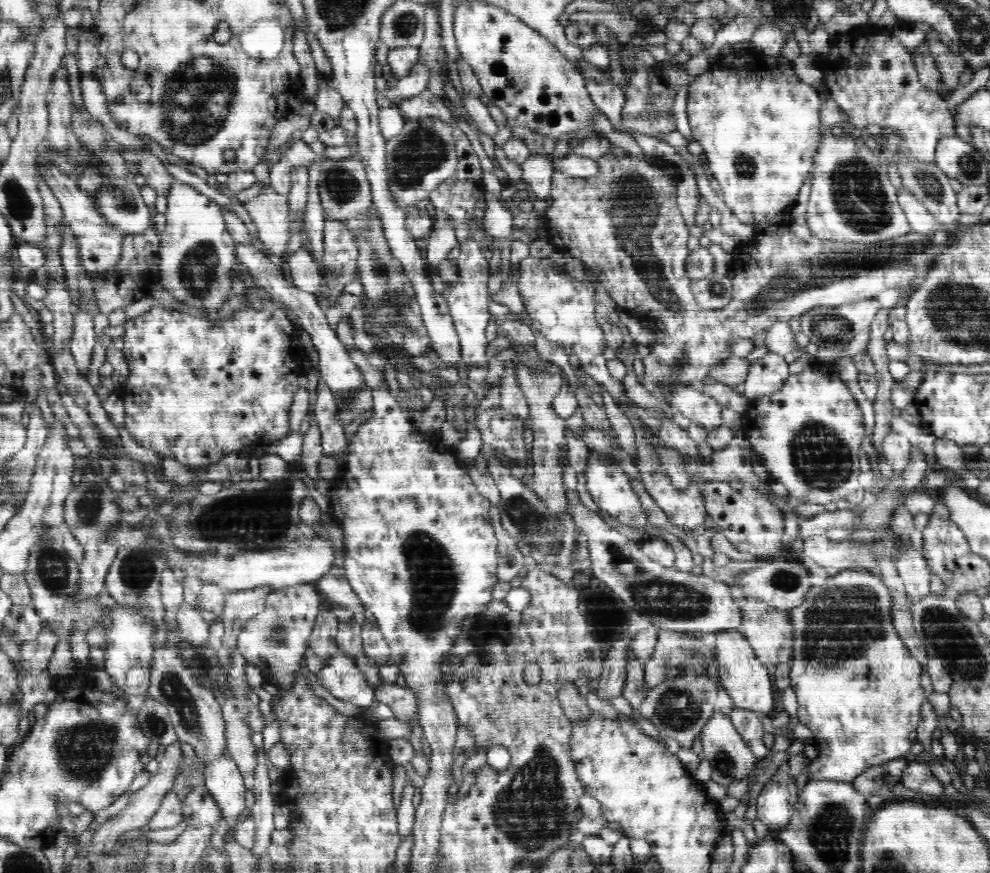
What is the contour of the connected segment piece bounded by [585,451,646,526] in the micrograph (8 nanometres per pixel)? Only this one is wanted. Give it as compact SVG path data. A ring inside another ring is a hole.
M592 451L585 469L586 487L596 506L606 510L618 522L628 526L644 526L646 514L640 507L636 492L630 488L628 474L616 464L602 462Z

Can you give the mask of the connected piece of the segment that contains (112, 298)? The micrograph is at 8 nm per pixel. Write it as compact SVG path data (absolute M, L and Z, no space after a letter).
M155 228L144 230L142 234L125 236L119 264L102 278L93 279L95 300L103 315L107 316L114 310L124 309L128 304L150 296L152 288L158 284L156 270L159 267L160 246L161 237Z

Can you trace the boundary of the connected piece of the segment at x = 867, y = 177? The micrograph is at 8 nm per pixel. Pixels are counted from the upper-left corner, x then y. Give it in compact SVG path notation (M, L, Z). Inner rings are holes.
M830 128L819 136L817 153L813 156L814 178L809 189L806 223L814 237L838 243L882 243L911 233L910 222L900 205L897 189L889 180L888 173L880 163L878 153L872 153L868 145L858 145L848 136L834 136Z

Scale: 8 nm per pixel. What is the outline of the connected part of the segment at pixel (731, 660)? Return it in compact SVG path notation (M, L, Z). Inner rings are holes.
M738 630L717 632L714 655L720 685L734 701L733 708L743 708L760 714L767 714L774 708L774 688L766 670L768 667L758 661L758 656L745 635Z

